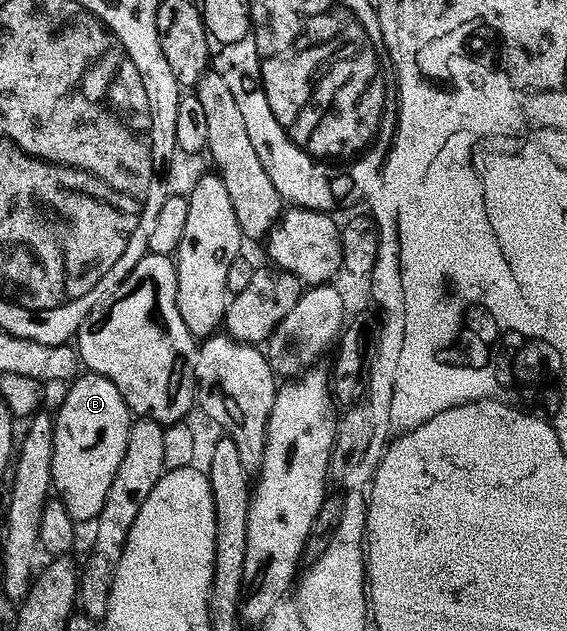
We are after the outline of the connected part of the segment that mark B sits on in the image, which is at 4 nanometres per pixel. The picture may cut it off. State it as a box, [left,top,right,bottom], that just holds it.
[51,372,133,524]

